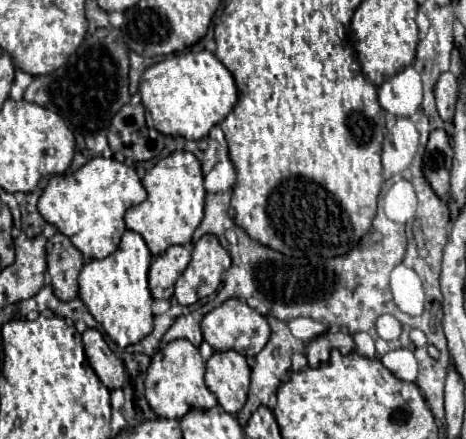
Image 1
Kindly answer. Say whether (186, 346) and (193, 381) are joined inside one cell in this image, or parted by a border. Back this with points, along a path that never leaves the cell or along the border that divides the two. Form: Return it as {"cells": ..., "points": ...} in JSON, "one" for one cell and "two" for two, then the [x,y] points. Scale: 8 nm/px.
{"cells":"one","points":[[190,364]]}

